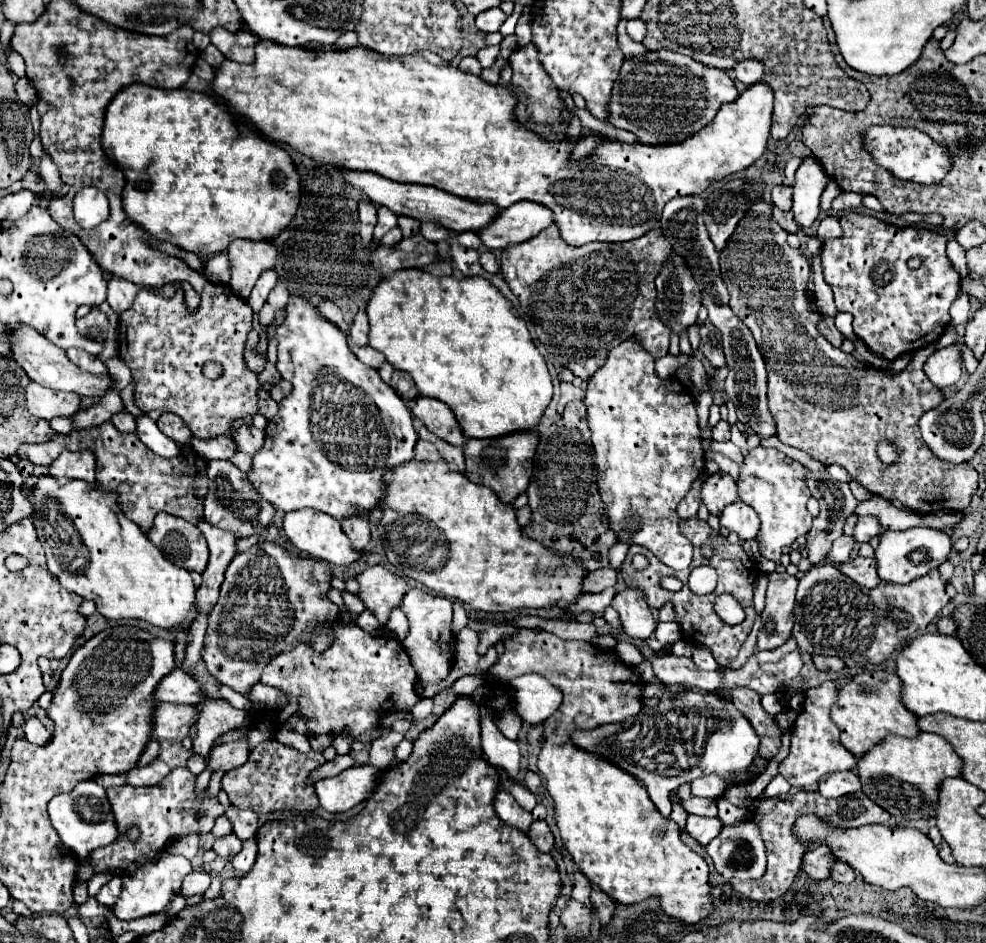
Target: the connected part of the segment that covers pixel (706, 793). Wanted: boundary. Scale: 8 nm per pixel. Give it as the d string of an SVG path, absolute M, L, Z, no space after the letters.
M707 775L707 777L701 777L701 779L695 779L691 781L691 791L695 797L707 797L707 799L717 799L721 797L725 791L729 789L729 785L715 777L715 775Z

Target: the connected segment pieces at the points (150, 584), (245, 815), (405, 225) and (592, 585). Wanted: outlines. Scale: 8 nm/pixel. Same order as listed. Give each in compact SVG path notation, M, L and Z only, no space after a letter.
M41 475L39 483L29 489L25 497L35 509L33 523L39 543L45 549L49 571L67 591L95 601L97 611L107 619L143 619L163 629L189 625L189 621L193 621L195 585L189 571L167 561L163 553L149 541L149 537L125 517L125 511L121 505L117 505L115 493L103 493L103 489L97 489L97 483L89 485L81 479L57 485L53 477Z
M229 805L225 809L225 817L233 825L233 833L237 833L237 837L241 837L241 841L257 835L257 829L259 829L259 815L257 813L249 811L249 809L243 811L243 809Z
M401 215L401 217L399 217L399 227L401 227L401 231L403 231L403 237L409 237L409 235L417 235L417 233L419 233L421 223L419 223L417 219L413 219L413 217Z
M605 567L605 569L597 569L593 573L589 573L585 577L585 587L583 591L585 593L599 593L607 587L613 587L617 581L617 569L613 567Z

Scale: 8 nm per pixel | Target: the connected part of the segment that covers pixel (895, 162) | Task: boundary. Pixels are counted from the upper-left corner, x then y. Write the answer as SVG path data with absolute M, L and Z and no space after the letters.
M875 125L865 133L865 149L873 155L873 159L889 169L895 177L915 181L915 183L937 183L945 177L951 167L951 157L947 147L935 143L929 135L913 127L889 127L889 125Z

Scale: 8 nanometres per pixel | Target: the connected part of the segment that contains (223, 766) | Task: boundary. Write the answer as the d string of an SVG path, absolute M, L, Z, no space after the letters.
M235 741L235 743L227 743L227 745L215 745L211 749L211 755L207 759L207 769L211 773L215 771L231 771L239 765L243 765L247 761L249 755L249 747L247 741Z

